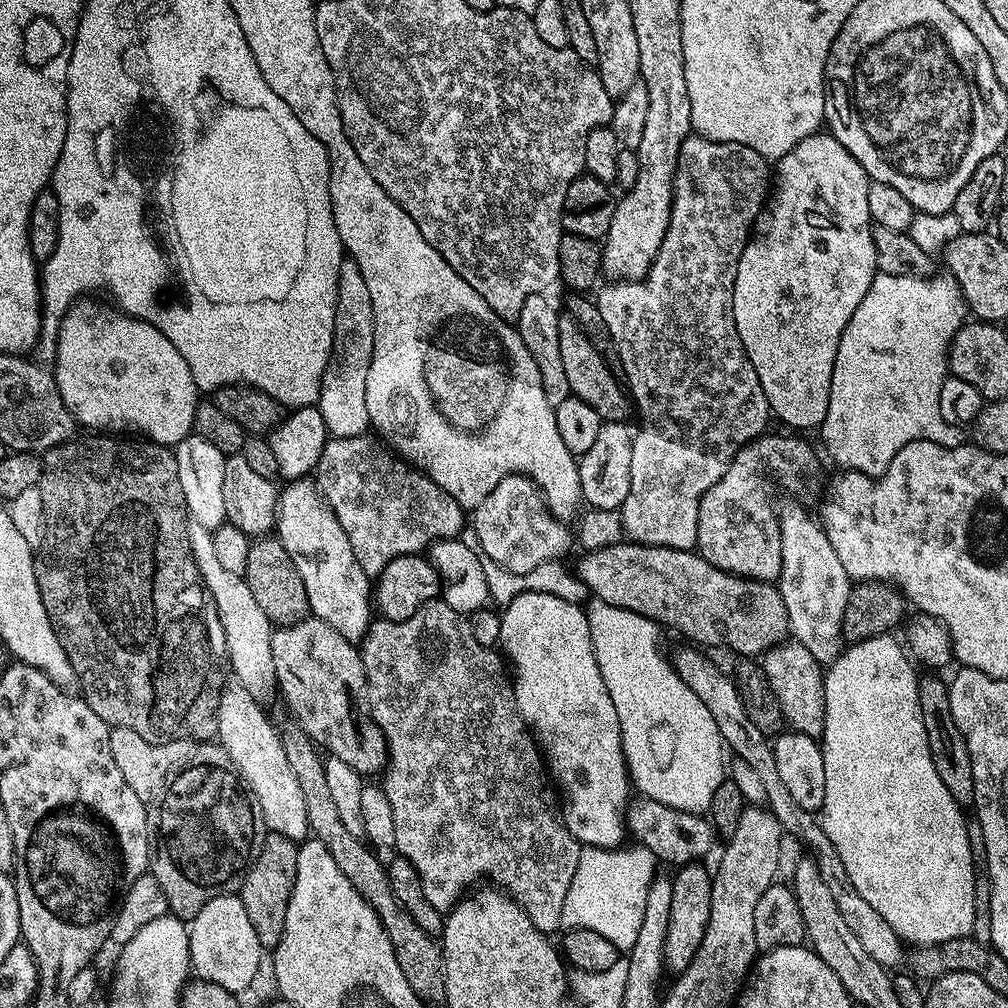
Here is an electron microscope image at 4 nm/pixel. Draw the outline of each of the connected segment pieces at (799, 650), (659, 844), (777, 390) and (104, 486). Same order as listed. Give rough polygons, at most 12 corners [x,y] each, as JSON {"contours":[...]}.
{"contours":[[[801,644],[762,656],[787,727],[824,734],[824,672]],[[651,796],[623,809],[625,829],[657,861],[704,858],[714,829],[703,815]],[[830,134],[774,164],[734,326],[789,429],[826,418],[876,271]],[[171,447],[42,456],[38,594],[84,701],[208,740],[228,647]]]}

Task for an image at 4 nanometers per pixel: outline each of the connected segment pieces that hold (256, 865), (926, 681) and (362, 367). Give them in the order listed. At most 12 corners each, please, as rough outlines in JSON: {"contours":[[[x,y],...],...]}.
{"contours":[[[268,832],[238,893],[264,950],[286,926],[297,841]],[[921,675],[918,706],[934,770],[971,805],[970,750],[950,711],[948,684]],[[356,261],[338,276],[318,407],[336,438],[369,431],[374,302]]]}

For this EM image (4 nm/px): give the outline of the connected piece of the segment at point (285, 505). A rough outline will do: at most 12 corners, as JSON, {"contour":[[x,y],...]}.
{"contour":[[313,479],[289,481],[274,532],[309,613],[348,640],[374,588]]}

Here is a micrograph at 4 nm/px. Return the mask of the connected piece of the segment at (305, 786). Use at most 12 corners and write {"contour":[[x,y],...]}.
{"contour":[[280,732],[311,835],[366,898],[406,982],[443,1001],[441,945],[394,898],[388,869],[342,826],[324,760]]}

